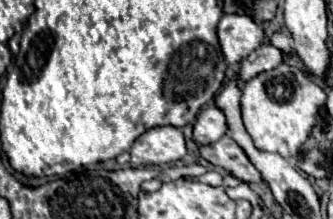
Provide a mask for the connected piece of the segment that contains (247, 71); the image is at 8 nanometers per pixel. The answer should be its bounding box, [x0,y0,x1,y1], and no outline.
[238,44,290,88]

